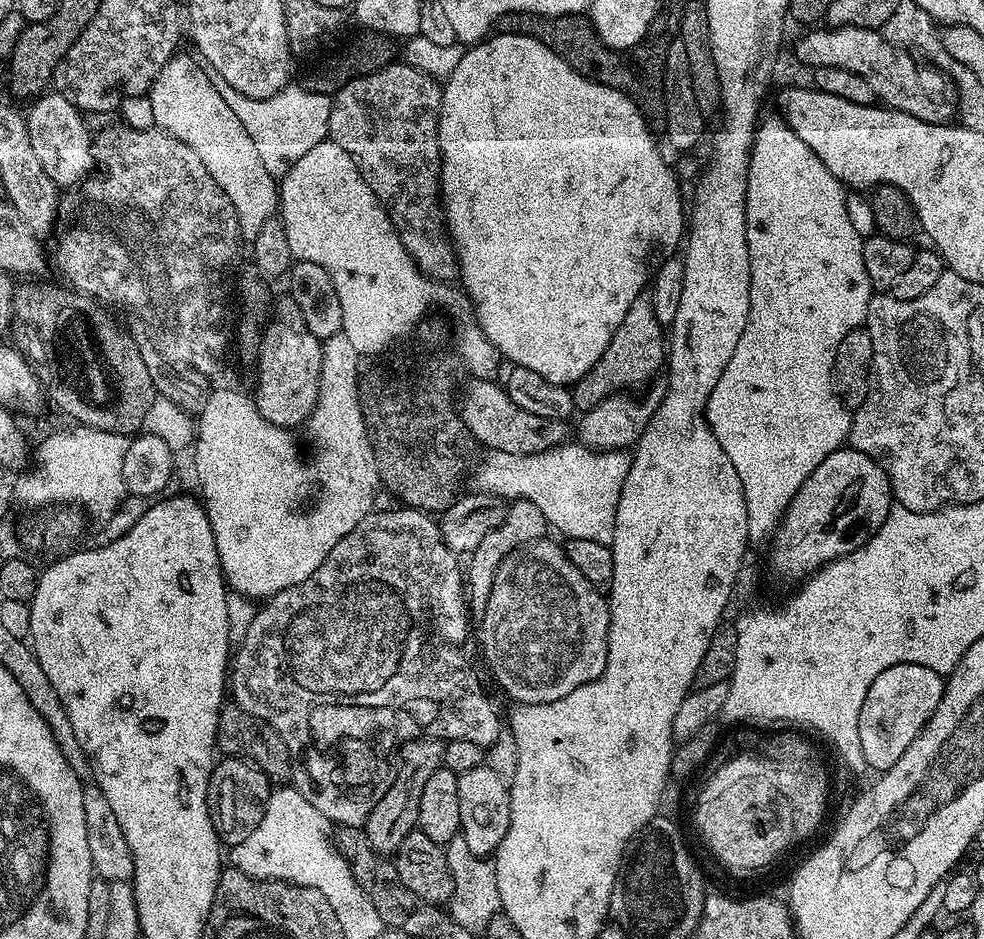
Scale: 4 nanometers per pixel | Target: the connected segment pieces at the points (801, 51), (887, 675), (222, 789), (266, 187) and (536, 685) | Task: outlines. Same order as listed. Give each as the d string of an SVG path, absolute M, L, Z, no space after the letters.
M846 24L816 26L805 32L808 33L796 44L798 63L812 64L813 69L850 70L850 74L866 78L873 97L881 105L897 108L899 112L910 114L922 122L952 124L957 119L960 93L951 76L927 62L921 62L908 49L899 48L884 37L883 31Z
M917 664L890 666L882 670L882 674L874 678L874 682L870 682L870 690L866 690L866 698L858 714L858 738L862 741L864 763L869 769L876 768L877 773L882 773L890 766L894 766L898 758L902 758L906 746L910 746L910 742L918 738L918 734L926 726L934 710L938 710L938 702L942 702L945 683L945 677L941 673Z
M224 758L212 769L212 782L210 785L214 795L210 800L212 824L216 827L216 837L221 845L231 846L242 842L250 834L254 834L254 826L262 822L262 814L266 802L270 799L268 780L259 772L261 769L255 763L244 758Z
M173 55L166 62L146 93L146 101L152 107L151 123L186 142L186 146L190 146L190 150L202 158L214 182L218 182L226 198L230 198L245 229L261 228L277 215L277 181L266 170L266 166L262 166L262 158L258 158L258 150L250 134L246 134L246 126L238 122L238 114L234 114L234 110L226 106L222 94L214 90L201 61L195 55L180 55Z
M536 540L517 548L511 556L508 556L498 566L498 572L494 574L494 580L490 586L488 601L484 604L484 611L480 620L480 648L484 651L484 660L492 671L494 679L500 683L500 688L516 704L545 704L546 702L558 702L558 698L566 698L570 690L578 690L578 686L596 680L600 677L600 671L608 661L608 602L607 599L570 562L567 551L560 548L552 540Z

